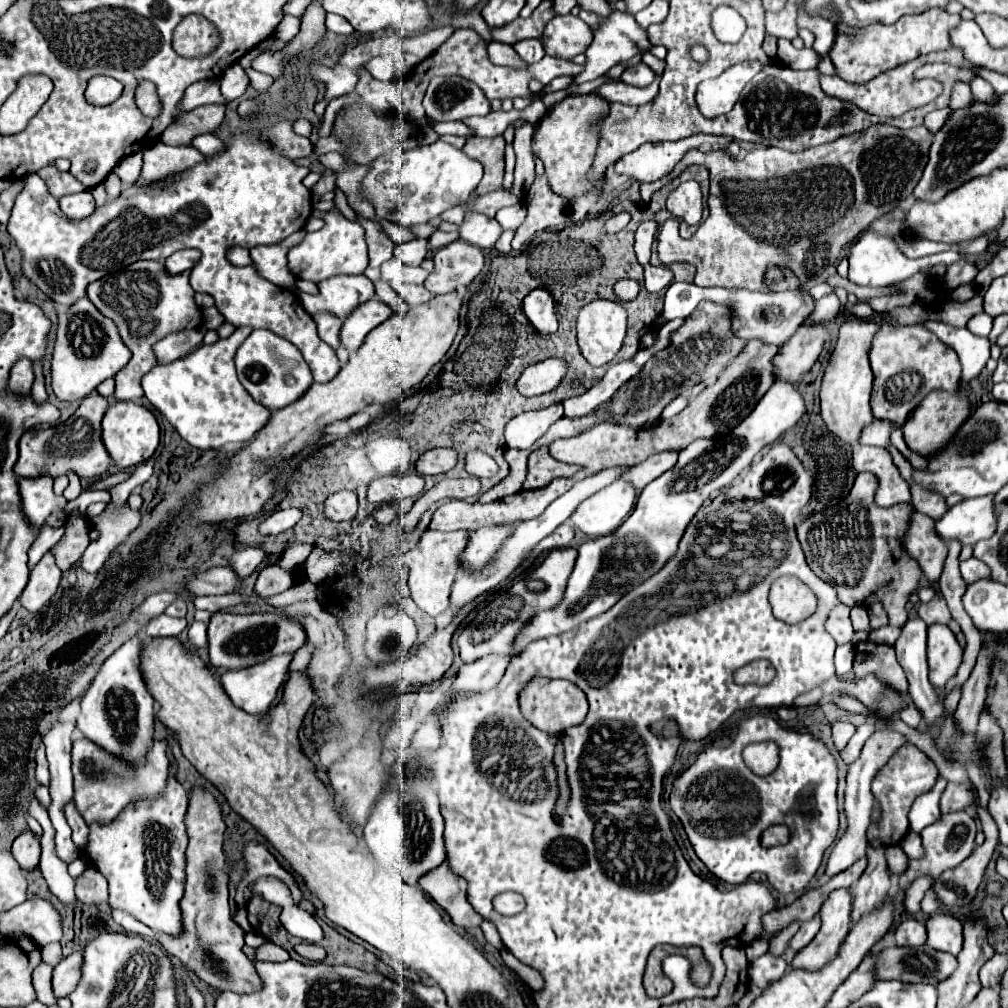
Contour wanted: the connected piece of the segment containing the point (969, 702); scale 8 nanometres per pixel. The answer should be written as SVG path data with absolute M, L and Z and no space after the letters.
M984 648L978 656L978 662L968 678L968 682L962 686L962 698L956 708L956 726L962 734L974 734L978 716L984 710L986 700L986 686L990 680L990 652Z

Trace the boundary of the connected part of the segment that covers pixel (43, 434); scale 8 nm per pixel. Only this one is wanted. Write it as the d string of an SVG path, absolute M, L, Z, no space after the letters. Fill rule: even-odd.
M92 392L82 400L80 408L66 422L54 428L26 432L18 442L20 454L18 454L18 462L14 464L16 476L36 478L36 476L48 474L56 478L66 474L68 470L74 470L80 478L98 480L100 476L108 474L112 460L100 440L100 420L106 410L108 410L106 398L102 398L98 392Z

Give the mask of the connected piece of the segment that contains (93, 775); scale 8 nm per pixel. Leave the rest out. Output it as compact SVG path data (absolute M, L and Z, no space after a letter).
M86 738L72 742L72 774L74 774L74 804L80 814L86 814L86 822L110 822L118 812L140 798L152 798L160 794L168 778L168 758L166 744L154 742L148 752L148 762L144 766L132 766L116 756L104 752Z

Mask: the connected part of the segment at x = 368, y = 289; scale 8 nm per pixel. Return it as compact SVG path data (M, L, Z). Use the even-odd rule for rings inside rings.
M364 274L332 276L328 280L322 280L318 288L320 292L316 296L300 292L300 304L308 314L326 310L338 318L346 318L358 304L374 296L374 284Z

